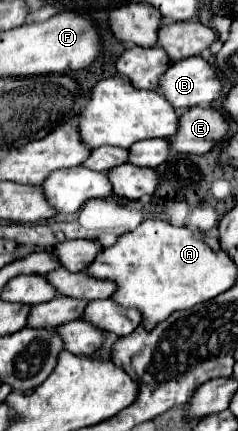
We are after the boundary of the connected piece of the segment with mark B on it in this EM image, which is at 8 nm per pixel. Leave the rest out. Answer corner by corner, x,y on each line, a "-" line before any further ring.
198,57
172,63
158,81
160,95
174,109
208,105
220,97
220,77
216,69

